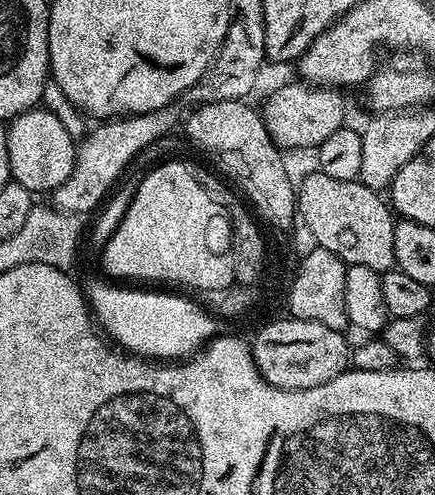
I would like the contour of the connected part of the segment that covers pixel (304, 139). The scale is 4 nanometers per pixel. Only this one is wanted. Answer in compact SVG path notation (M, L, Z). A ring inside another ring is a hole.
M295 80L289 86L280 86L262 105L264 123L276 145L288 150L319 148L326 136L345 129L348 118L348 102L341 91L327 86L313 86Z

